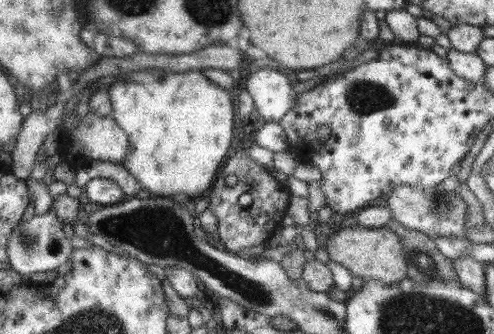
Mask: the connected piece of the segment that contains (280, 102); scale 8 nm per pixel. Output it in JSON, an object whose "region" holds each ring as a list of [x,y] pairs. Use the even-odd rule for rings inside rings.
{"region":[[[261,68],[249,74],[244,88],[253,100],[253,107],[265,122],[280,122],[283,114],[295,105],[296,93],[284,74]]]}

